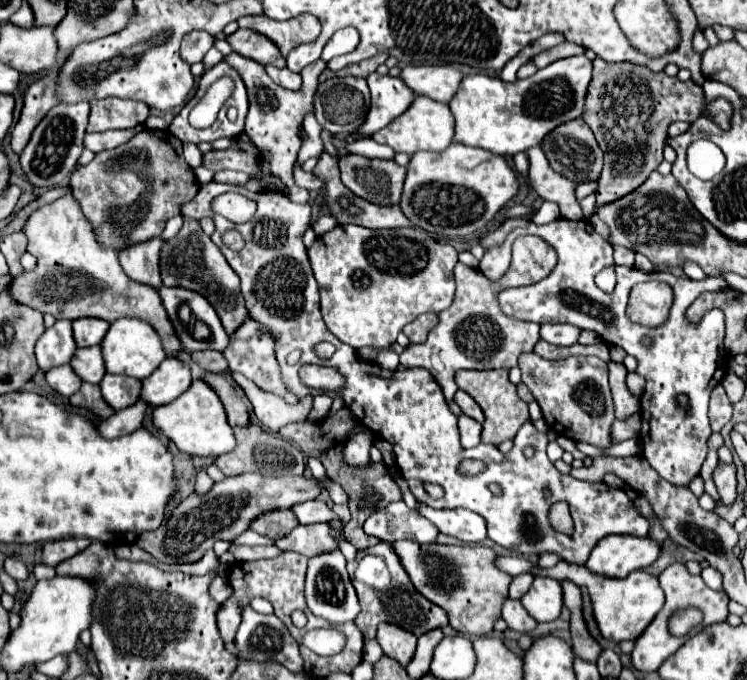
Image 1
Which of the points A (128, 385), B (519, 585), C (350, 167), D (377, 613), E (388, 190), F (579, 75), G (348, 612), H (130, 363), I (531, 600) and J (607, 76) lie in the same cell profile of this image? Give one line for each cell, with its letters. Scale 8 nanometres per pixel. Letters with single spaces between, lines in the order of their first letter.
A
B
C E
D
F
G
H
I
J

